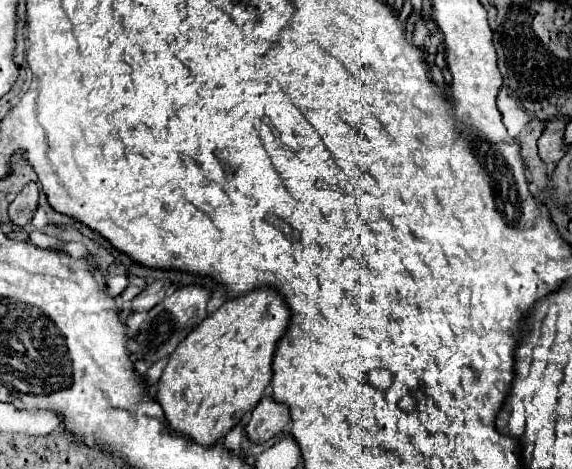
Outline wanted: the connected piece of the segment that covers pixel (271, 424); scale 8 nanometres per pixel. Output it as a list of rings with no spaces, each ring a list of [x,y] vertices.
[[[270,396],[262,398],[252,410],[252,418],[246,426],[246,436],[250,442],[266,442],[286,430],[290,422],[290,412],[284,404],[274,402]]]

